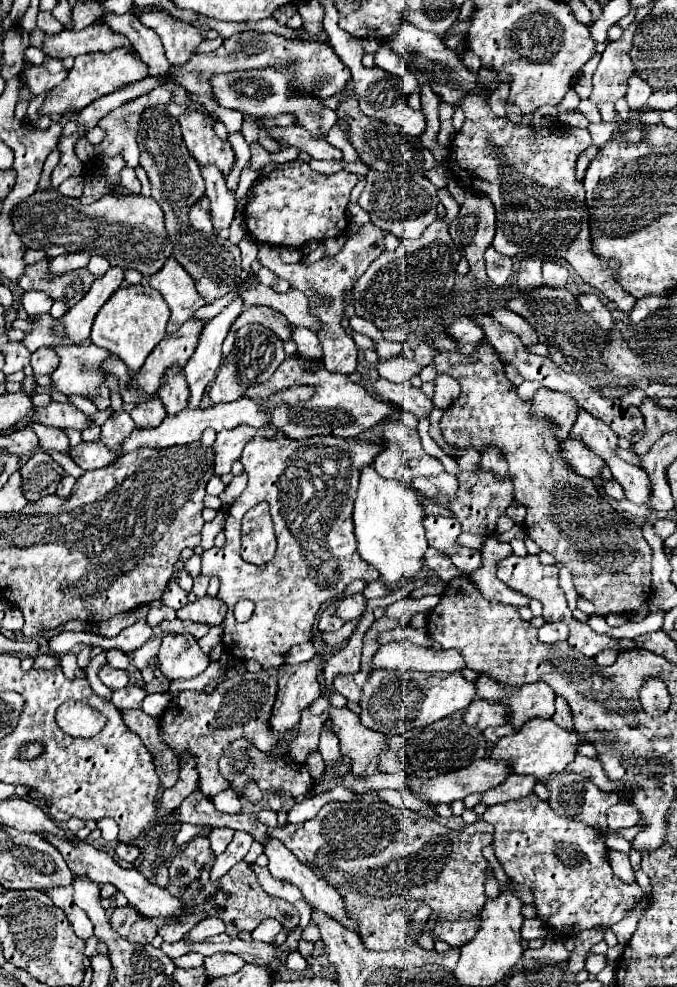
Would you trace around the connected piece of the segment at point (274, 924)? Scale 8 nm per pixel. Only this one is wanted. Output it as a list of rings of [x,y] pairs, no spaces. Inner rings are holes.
[[[267,919],[265,923],[261,923],[251,935],[255,941],[275,941],[275,935],[281,931],[281,923],[279,921],[273,921],[273,919]]]

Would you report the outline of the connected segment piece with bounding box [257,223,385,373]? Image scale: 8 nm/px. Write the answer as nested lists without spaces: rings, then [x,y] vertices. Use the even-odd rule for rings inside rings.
[[[365,223],[357,235],[347,239],[343,249],[335,257],[321,259],[317,263],[311,263],[311,265],[303,265],[303,263],[287,265],[279,259],[277,249],[267,247],[267,245],[259,245],[257,257],[259,257],[261,265],[271,269],[273,273],[277,273],[293,289],[299,289],[307,295],[309,311],[321,323],[321,327],[317,329],[317,339],[323,347],[323,365],[333,373],[351,373],[357,367],[357,347],[355,347],[355,341],[345,333],[345,329],[341,329],[341,319],[345,317],[347,293],[353,291],[357,279],[365,273],[365,269],[371,265],[371,261],[377,259],[383,251],[385,251],[383,231],[377,229],[373,223]]]

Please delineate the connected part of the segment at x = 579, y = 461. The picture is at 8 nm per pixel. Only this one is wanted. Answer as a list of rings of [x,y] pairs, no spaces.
[[[567,439],[567,443],[563,443],[563,451],[565,451],[565,459],[569,463],[569,467],[589,479],[599,477],[601,469],[605,467],[605,461],[601,461],[601,457],[597,457],[583,441]]]

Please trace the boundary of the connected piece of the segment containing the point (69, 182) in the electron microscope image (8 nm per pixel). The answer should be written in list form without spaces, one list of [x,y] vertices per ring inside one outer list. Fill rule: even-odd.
[[[75,175],[75,177],[69,177],[65,179],[59,187],[57,187],[59,193],[67,195],[67,197],[81,197],[81,191],[83,191],[83,177],[81,175]]]

